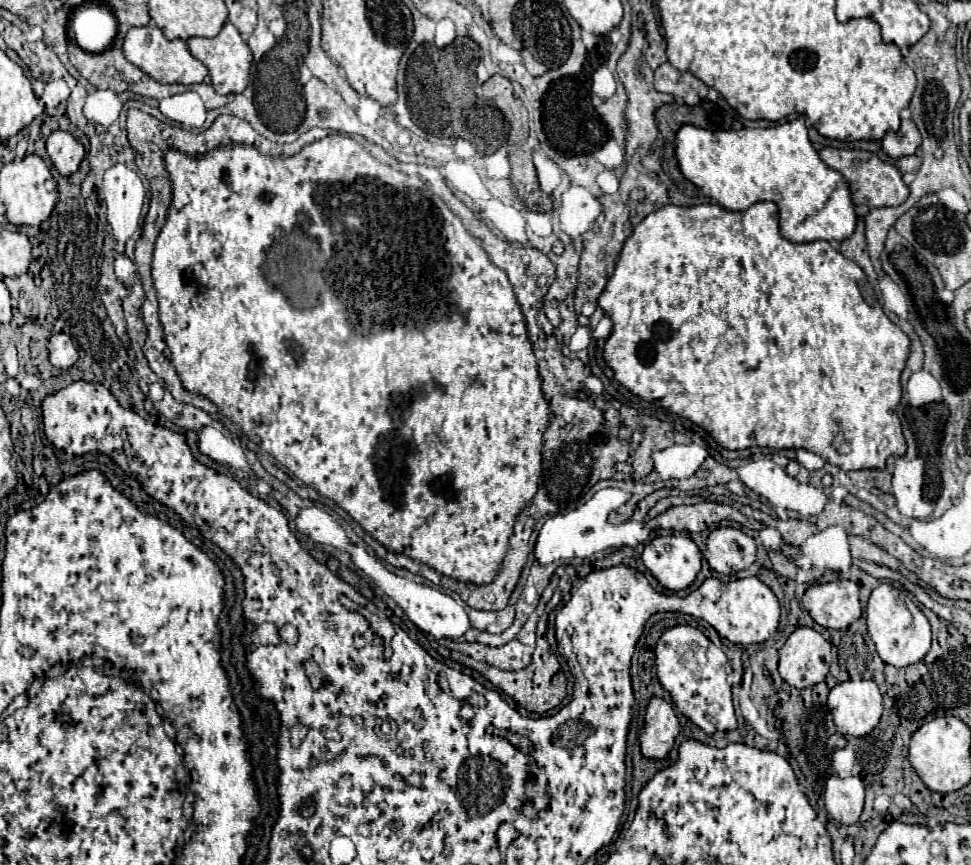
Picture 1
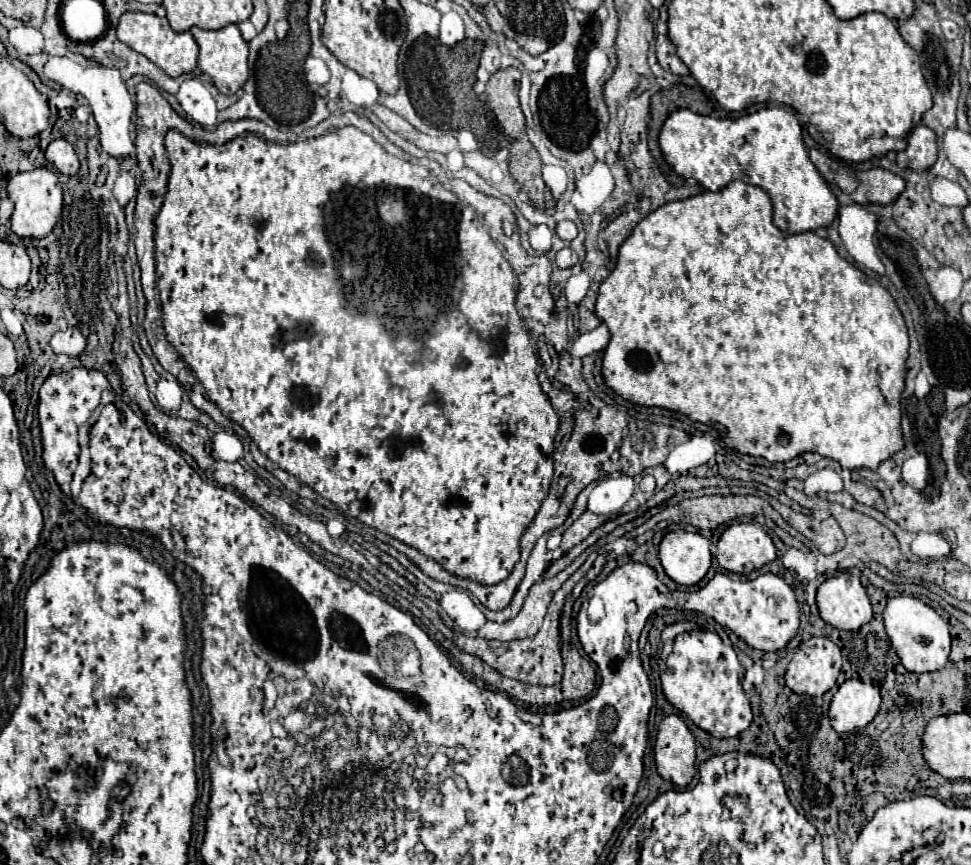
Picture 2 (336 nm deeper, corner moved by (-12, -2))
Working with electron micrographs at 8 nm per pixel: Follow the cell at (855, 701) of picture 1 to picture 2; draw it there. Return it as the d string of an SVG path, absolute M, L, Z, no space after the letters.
M860 679L844 681L832 697L828 711L834 731L852 733L866 727L876 717L880 703L882 697L876 685L866 685Z

